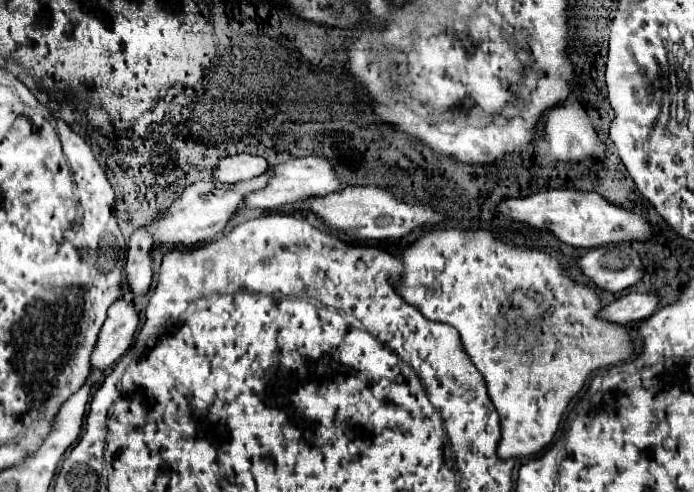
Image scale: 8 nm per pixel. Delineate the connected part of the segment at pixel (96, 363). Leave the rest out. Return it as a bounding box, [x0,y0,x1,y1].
[90,301,138,371]

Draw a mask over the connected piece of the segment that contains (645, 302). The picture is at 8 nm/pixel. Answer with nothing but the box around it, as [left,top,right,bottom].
[600,293,660,325]

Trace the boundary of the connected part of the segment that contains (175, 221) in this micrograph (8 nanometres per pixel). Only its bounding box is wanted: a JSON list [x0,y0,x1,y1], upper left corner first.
[148,171,272,247]

